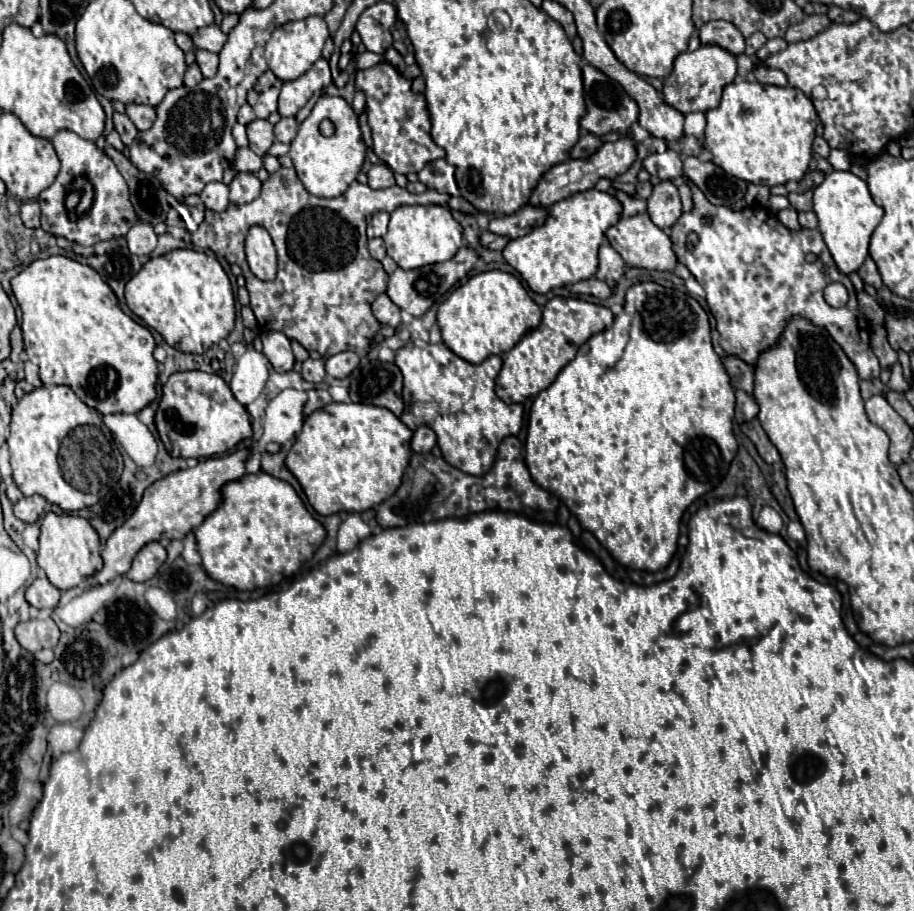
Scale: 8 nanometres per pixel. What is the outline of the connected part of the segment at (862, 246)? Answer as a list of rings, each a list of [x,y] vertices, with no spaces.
[[[832,172],[814,190],[814,212],[818,216],[818,230],[842,274],[856,272],[868,256],[868,242],[874,228],[880,224],[884,210],[874,204],[864,180],[852,172]]]

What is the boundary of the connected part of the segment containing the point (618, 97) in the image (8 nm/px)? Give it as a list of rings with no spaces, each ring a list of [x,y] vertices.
[[[584,64],[582,66],[582,78],[584,78],[584,98],[586,98],[586,116],[580,120],[580,126],[588,132],[602,136],[608,132],[628,132],[632,124],[638,120],[638,104],[626,94],[626,90],[612,78],[608,78],[598,68]]]

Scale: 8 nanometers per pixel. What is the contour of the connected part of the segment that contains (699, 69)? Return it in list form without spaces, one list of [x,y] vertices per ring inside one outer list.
[[[700,46],[698,50],[684,52],[674,60],[672,74],[664,78],[662,100],[682,114],[706,112],[720,104],[722,88],[730,84],[734,76],[736,76],[736,58],[730,52],[718,46]]]

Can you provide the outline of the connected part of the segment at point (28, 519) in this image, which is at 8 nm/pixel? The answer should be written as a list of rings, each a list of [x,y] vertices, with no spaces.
[[[38,494],[30,496],[30,498],[22,498],[14,504],[14,514],[26,522],[26,524],[32,524],[36,522],[42,514],[44,514],[44,506],[46,506],[46,500]]]

